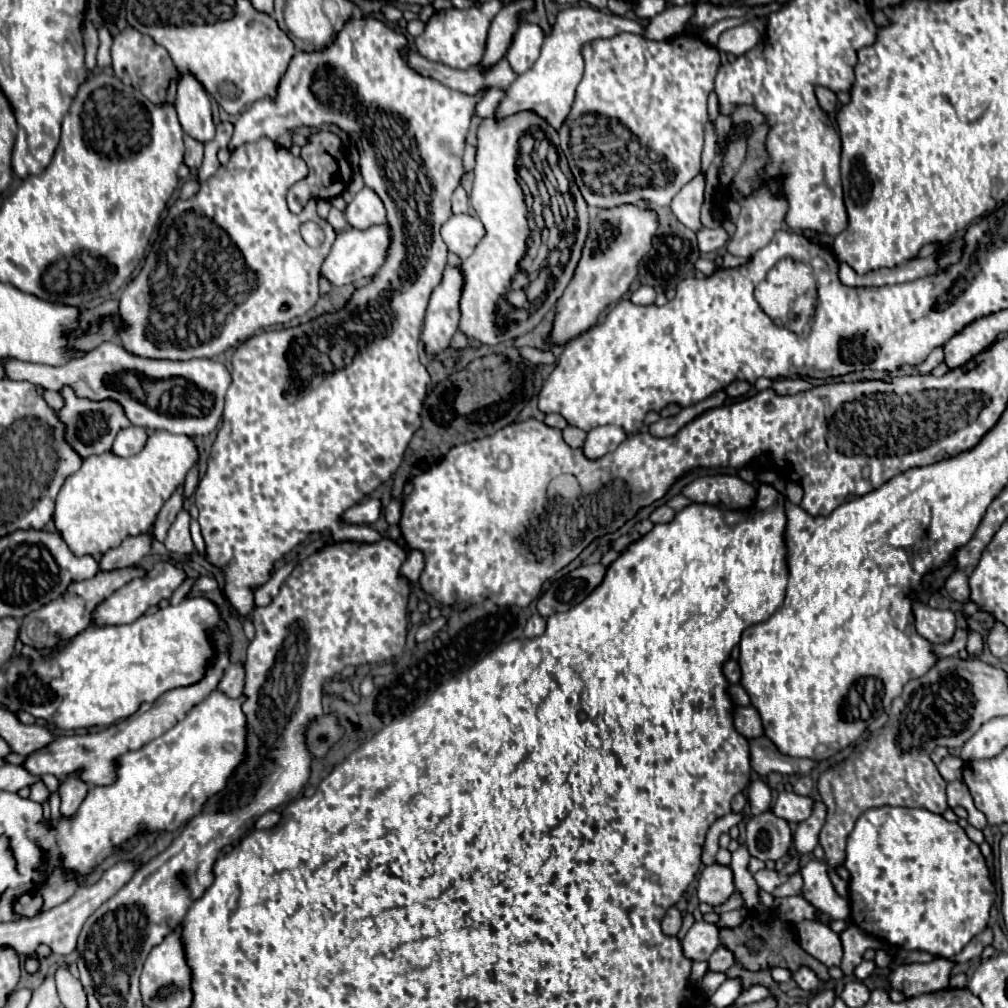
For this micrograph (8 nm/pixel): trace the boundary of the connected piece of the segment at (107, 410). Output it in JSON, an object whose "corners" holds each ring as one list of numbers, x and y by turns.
{"corners":[[63,386,63,390,59,392,63,396,63,408,57,410,59,420,65,426,65,438,67,444,83,458,87,460,89,456,95,454,103,454,109,452,113,446,113,440,117,436,119,430,131,426,129,418,123,414,123,406,119,406,119,402,107,398,107,400,87,400,87,398,79,398,75,394,75,390,71,390,71,386]]}

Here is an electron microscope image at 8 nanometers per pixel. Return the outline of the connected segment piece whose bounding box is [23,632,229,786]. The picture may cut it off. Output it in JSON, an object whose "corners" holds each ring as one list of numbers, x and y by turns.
{"corners":[[213,632,213,640,217,646,217,656,215,656,213,664,207,668,207,674,201,682,197,682,193,686,169,690,161,698,157,698,155,702,143,704,133,716,129,716,129,718,125,718,125,720,121,720,121,722,117,722,117,724,113,724,101,732,59,736,47,748,33,752,23,766,35,776,53,774,57,778,63,778,67,774,79,772,83,776,83,782,87,782,87,784,93,784,93,786,115,784,115,780,117,780,117,758,119,756,127,754,129,750,139,750,147,742,151,742,157,736,161,736,163,732,167,732,171,726,175,726,175,722,179,722,179,718,183,718,183,714,187,714,187,710,191,710,191,706,197,706,203,698,207,698,207,694,211,694,215,690,217,682,223,676,223,670,229,666,229,634]]}

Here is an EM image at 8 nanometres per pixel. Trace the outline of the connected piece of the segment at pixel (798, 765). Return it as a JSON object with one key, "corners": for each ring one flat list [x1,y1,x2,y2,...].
{"corners":[[767,736,749,740,749,744,751,744,751,766,761,776,767,776,771,772,809,774,817,766,817,762,809,758,791,758,787,754,781,754]]}

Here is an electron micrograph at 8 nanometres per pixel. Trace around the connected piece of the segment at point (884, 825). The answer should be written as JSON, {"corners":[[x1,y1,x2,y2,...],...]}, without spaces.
{"corners":[[891,806,863,812,847,838,845,868,851,872,849,904,853,922,869,936,899,946,901,950,923,950,949,958,959,954,989,922,995,886,989,880,985,858,959,824,947,822,941,814,933,814,925,808]]}

